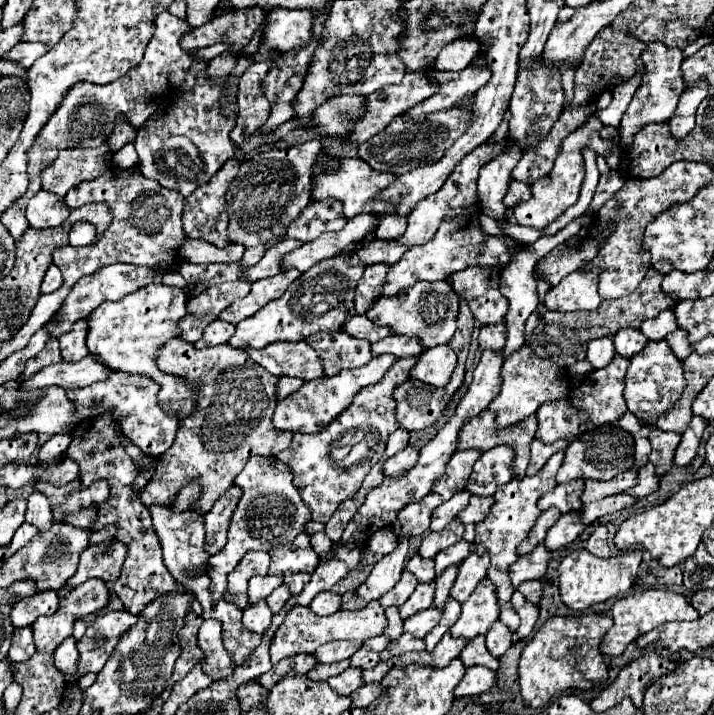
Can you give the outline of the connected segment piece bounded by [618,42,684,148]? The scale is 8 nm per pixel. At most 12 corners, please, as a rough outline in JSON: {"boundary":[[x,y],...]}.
{"boundary":[[648,44],[644,78],[620,122],[622,148],[670,120],[684,92],[682,50]]}

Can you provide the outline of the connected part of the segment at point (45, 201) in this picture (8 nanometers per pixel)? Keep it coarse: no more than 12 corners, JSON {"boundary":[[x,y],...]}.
{"boundary":[[40,190],[26,208],[34,228],[62,224],[70,214],[62,196]]}

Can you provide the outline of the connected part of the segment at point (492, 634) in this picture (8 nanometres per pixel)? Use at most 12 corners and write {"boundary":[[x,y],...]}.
{"boundary":[[500,620],[486,634],[486,648],[500,658],[514,634]]}

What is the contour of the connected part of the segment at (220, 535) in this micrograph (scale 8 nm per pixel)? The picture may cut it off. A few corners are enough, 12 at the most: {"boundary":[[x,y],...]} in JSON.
{"boundary":[[232,484],[204,514],[204,550],[216,554],[226,544],[240,486]]}

